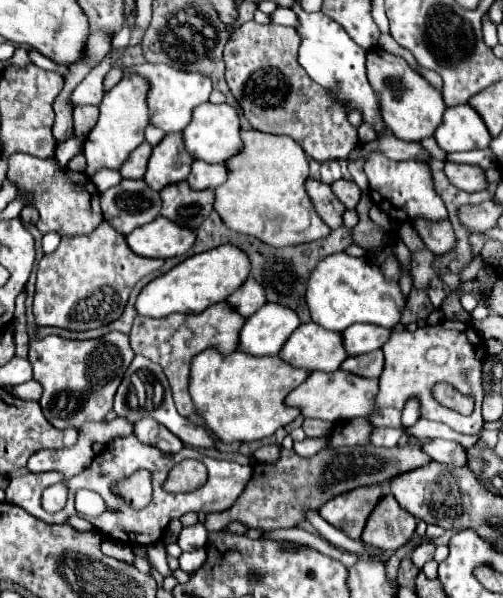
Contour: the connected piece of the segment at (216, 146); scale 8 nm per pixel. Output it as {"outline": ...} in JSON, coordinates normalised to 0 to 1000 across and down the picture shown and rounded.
{"outline":[[[408,171],[408,174],[384,181],[380,204],[364,217],[364,244],[368,244],[368,251],[376,254],[380,264],[408,268],[416,274],[443,271],[455,261],[471,258],[479,251],[471,184],[455,174],[419,174],[419,171]]]}

